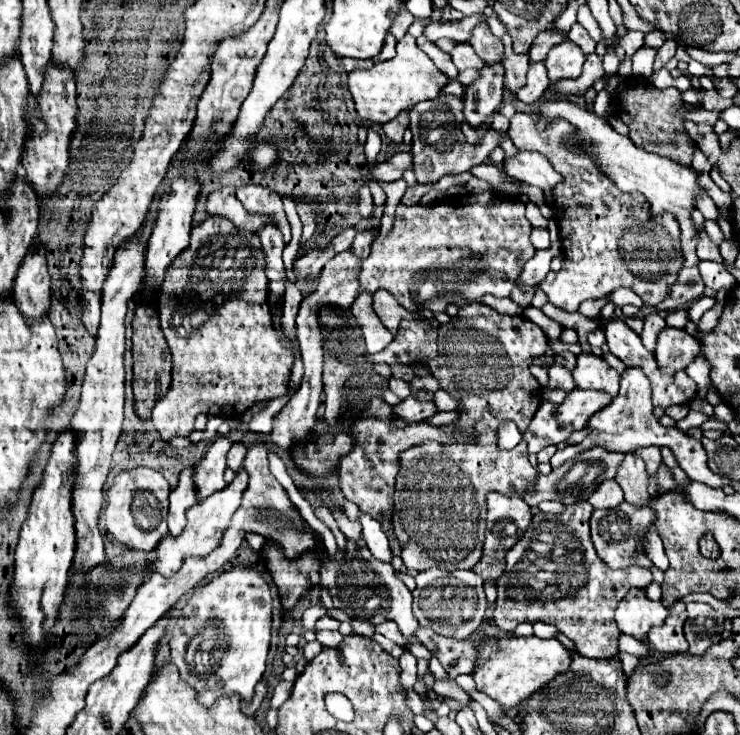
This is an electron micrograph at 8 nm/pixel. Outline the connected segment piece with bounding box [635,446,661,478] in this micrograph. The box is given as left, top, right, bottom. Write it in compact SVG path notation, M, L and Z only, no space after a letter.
M647 446L647 448L639 448L635 450L635 456L641 456L643 462L647 464L647 472L649 472L649 478L655 476L655 468L661 464L661 452L657 446Z

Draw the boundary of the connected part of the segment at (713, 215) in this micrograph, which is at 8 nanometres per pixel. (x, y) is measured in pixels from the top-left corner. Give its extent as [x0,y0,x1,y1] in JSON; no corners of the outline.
[695,195,718,222]

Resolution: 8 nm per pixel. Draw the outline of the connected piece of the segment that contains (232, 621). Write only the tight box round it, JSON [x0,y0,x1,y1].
[171,568,271,708]

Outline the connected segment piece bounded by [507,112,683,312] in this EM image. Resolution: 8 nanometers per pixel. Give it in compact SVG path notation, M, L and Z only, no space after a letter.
M517 112L511 118L511 126L507 130L509 138L515 142L515 146L519 150L541 152L543 156L549 158L553 168L557 172L561 172L565 178L561 184L557 184L553 188L553 218L557 220L557 226L559 226L559 236L561 236L563 250L565 250L565 262L559 272L549 272L547 278L539 286L547 294L551 304L555 304L567 312L577 312L577 308L583 300L603 298L617 288L633 290L643 300L643 304L653 308L667 298L667 294L671 292L671 286L675 284L679 270L683 266L683 254L677 250L677 246L681 246L679 222L671 214L651 216L649 208L643 206L646 204L643 195L637 192L621 192L609 178L605 178L605 174L597 172L597 168L589 160L589 156L585 156L583 152L579 152L575 148L565 146L563 144L565 134L573 136L575 132L577 130L571 124L567 124L567 120L557 118L555 122L545 124L543 118L535 118L535 116L521 114L521 112Z

